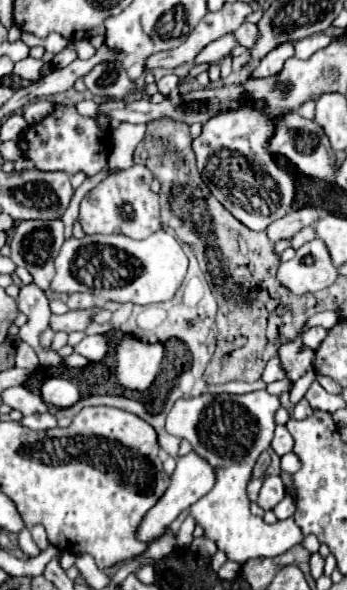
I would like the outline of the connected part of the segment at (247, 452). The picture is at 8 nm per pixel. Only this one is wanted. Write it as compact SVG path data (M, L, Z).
M253 391L247 395L201 393L189 399L177 399L167 415L167 431L179 439L189 441L191 449L203 457L217 475L215 487L191 505L191 515L205 531L205 537L217 543L225 555L243 565L253 557L277 557L303 541L301 529L293 519L265 524L261 517L249 511L247 485L257 457L269 449L273 439L273 415L279 409L279 397L267 391Z

